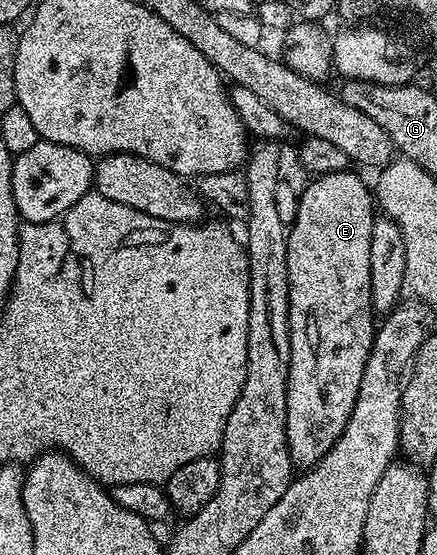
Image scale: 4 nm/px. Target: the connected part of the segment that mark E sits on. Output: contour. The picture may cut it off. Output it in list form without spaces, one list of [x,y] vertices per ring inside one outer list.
[[[348,169],[312,178],[312,183],[307,188],[302,188],[299,196],[299,212],[295,220],[289,224],[287,232],[287,264],[289,265],[289,317],[287,320],[289,321],[291,348],[289,349],[285,429],[287,430],[287,448],[291,454],[292,464],[299,469],[316,467],[325,457],[325,453],[329,453],[329,449],[333,449],[337,437],[341,437],[341,433],[353,413],[353,405],[357,405],[361,377],[365,373],[367,358],[371,356],[371,346],[377,330],[377,315],[371,305],[371,286],[369,285],[369,241],[373,238],[373,221],[377,218],[377,211],[373,206],[372,188],[368,184],[366,187],[362,177],[354,175],[353,172],[354,170]]]

